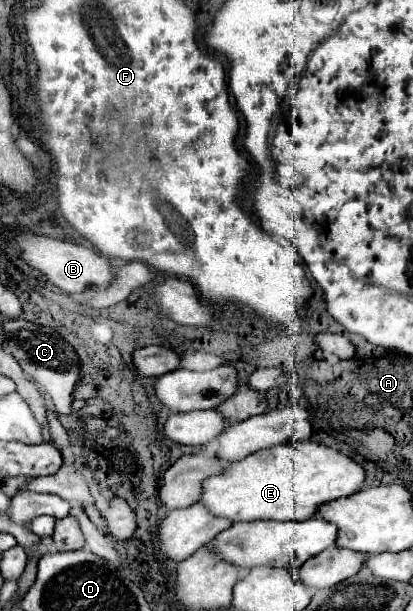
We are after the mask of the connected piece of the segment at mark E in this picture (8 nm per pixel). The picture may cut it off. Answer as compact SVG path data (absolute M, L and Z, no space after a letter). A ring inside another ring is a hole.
M291 441L291 443L279 443L269 449L261 449L241 461L229 463L223 473L209 477L203 483L203 497L199 499L199 503L203 503L211 515L225 517L233 523L253 521L253 519L307 521L307 519L315 517L317 505L325 503L325 501L333 501L337 497L353 495L355 491L359 491L363 487L365 487L365 471L361 465L357 465L347 455L343 455L331 447L311 443L311 441Z

